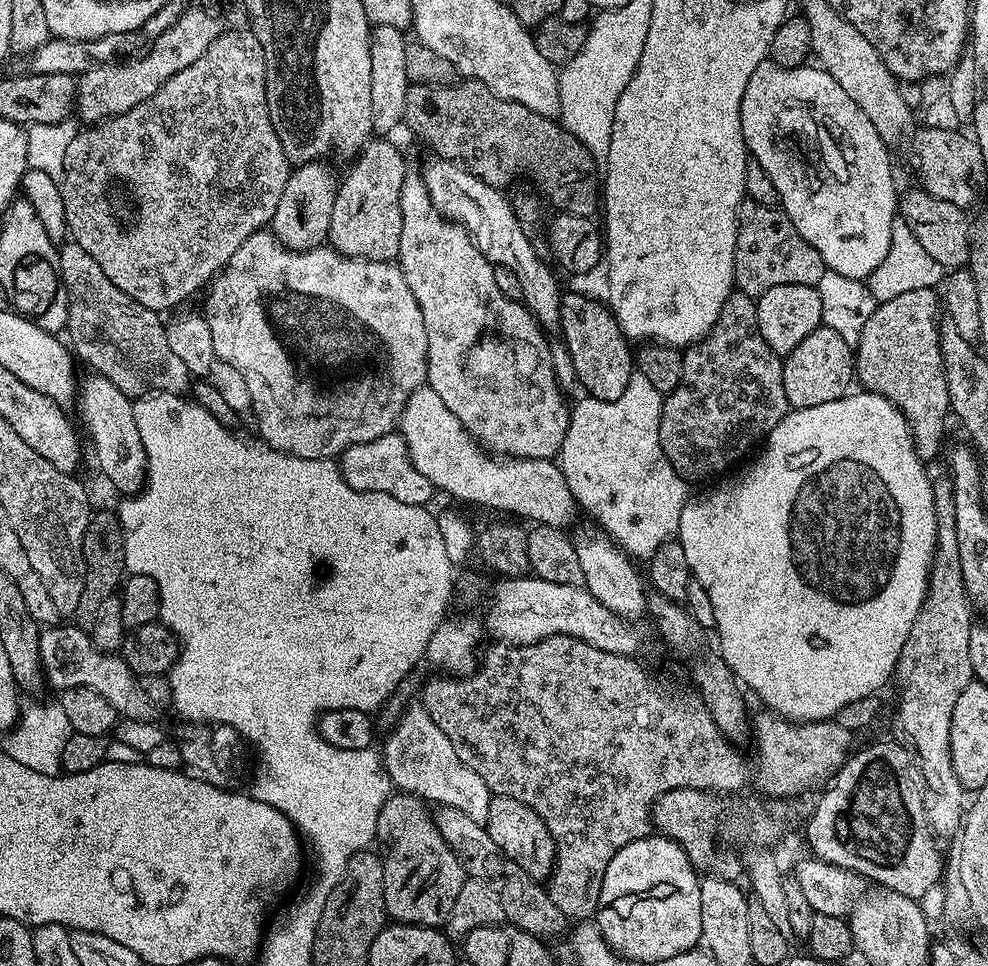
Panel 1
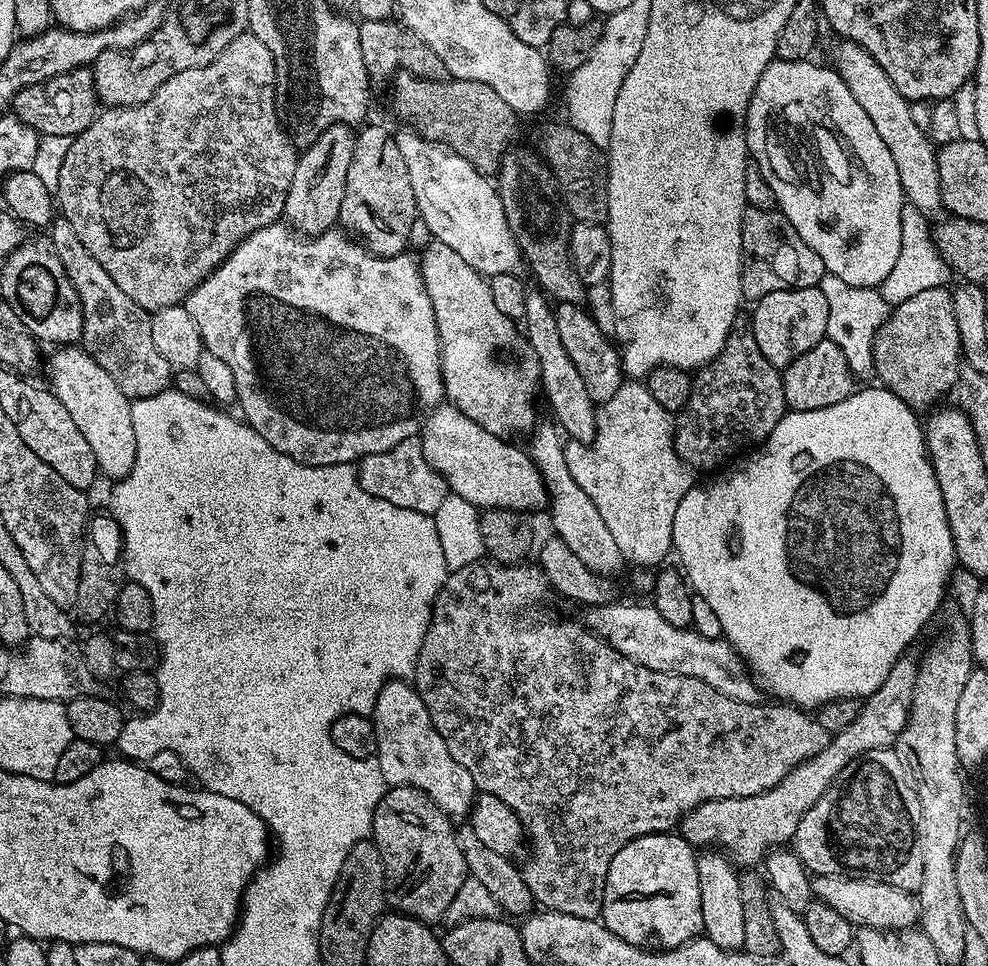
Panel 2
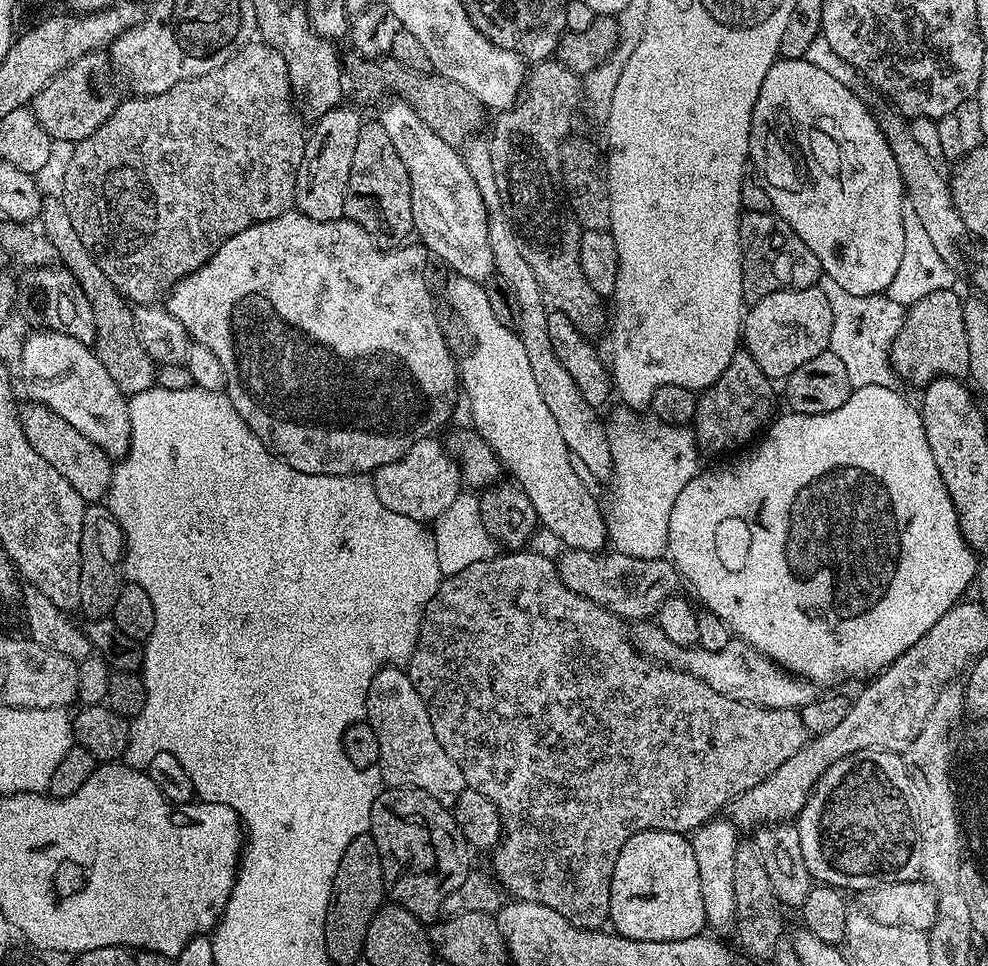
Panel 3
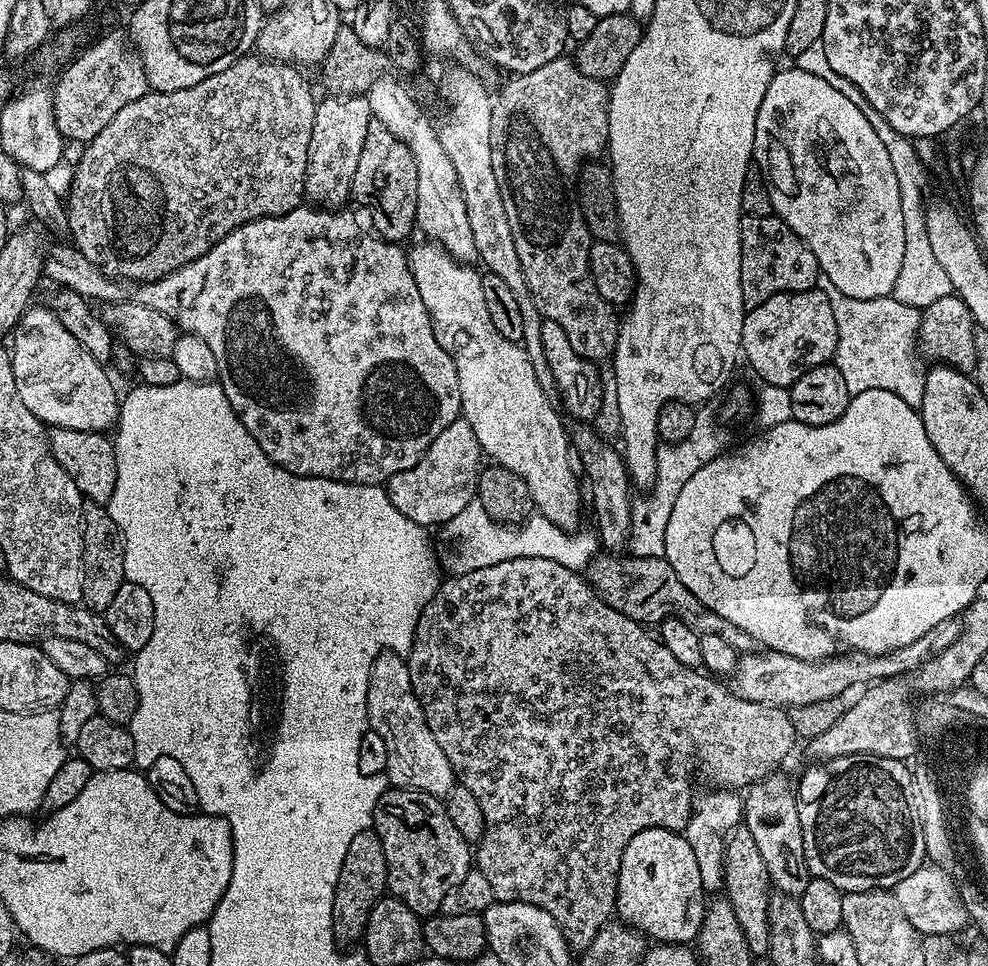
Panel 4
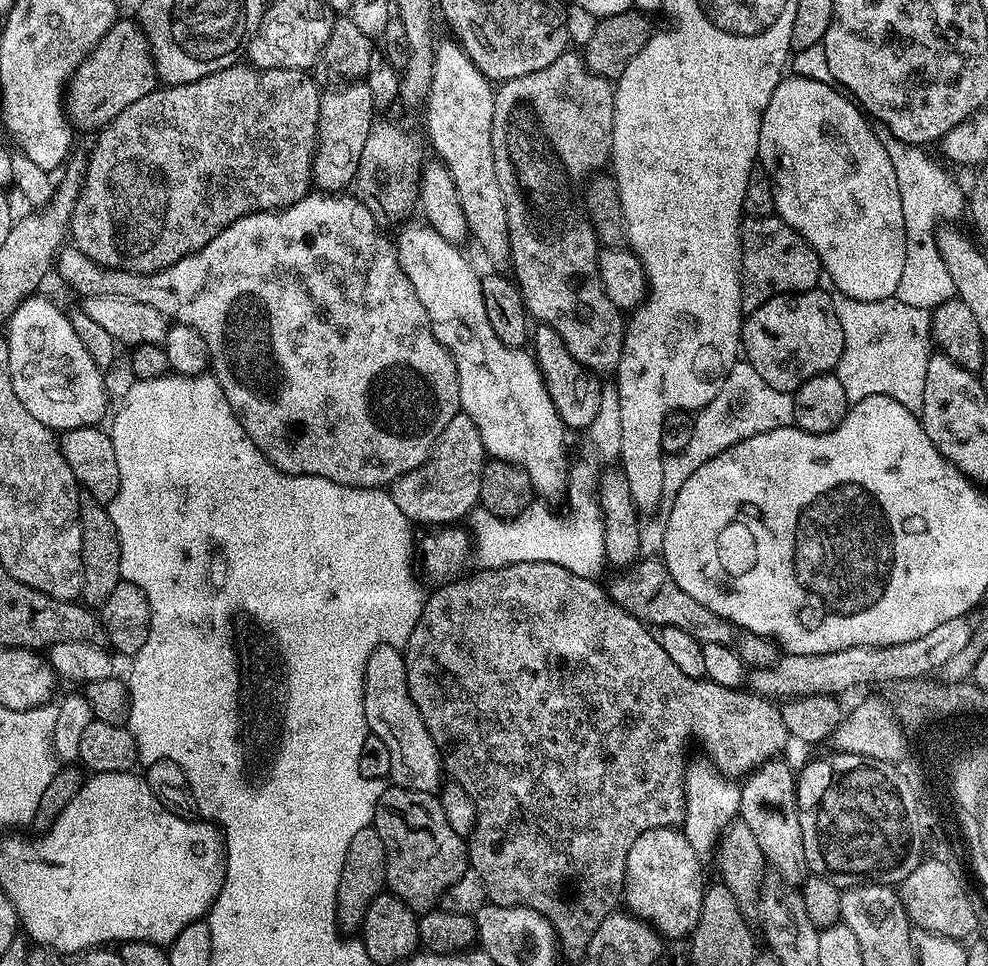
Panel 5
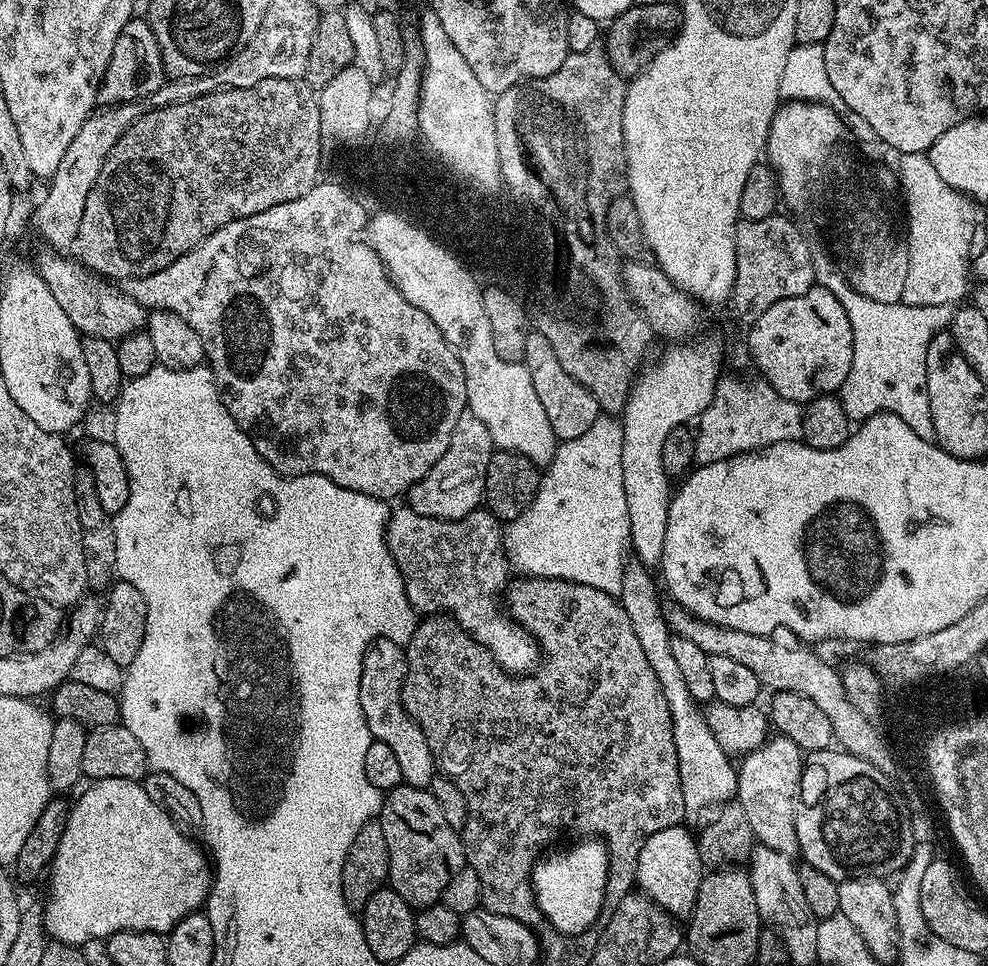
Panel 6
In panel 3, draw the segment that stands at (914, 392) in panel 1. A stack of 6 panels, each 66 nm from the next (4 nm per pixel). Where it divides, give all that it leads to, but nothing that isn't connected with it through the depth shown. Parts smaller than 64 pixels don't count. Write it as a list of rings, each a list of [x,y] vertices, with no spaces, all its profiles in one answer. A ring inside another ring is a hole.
[[[951,288],[935,290],[934,294],[927,295],[907,309],[904,325],[894,338],[891,351],[892,368],[901,381],[904,379],[908,384],[927,386],[940,377],[936,370],[970,370],[970,349],[966,343],[966,325],[962,322],[964,300],[957,292]]]

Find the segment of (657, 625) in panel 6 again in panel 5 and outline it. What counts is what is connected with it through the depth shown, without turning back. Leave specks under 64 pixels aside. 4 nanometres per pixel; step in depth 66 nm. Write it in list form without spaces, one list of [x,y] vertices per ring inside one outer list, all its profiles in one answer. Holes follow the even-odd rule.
[[[711,759],[687,761],[684,769],[684,818],[682,831],[686,842],[702,858],[715,849],[720,833],[740,815],[740,784],[716,767]]]

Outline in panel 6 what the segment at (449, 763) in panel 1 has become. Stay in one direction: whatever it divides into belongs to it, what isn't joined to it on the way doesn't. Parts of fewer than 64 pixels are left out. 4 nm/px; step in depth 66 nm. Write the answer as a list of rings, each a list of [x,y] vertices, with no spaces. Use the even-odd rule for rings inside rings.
[[[387,638],[375,640],[366,650],[364,661],[362,662],[362,682],[358,686],[358,698],[362,702],[362,714],[366,718],[366,726],[370,730],[373,740],[386,742],[390,750],[398,757],[398,766],[402,769],[404,783],[415,788],[428,788],[431,785],[432,777],[437,775],[438,761],[430,750],[426,742],[426,734],[416,724],[416,721],[406,714],[404,703],[402,702],[402,686],[408,673],[408,653],[397,641]]]

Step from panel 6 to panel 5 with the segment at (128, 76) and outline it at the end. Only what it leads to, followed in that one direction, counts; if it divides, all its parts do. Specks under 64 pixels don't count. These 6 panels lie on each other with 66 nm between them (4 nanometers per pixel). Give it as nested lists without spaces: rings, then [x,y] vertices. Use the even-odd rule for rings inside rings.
[[[120,18],[104,35],[91,56],[76,69],[76,75],[70,81],[66,108],[70,113],[71,123],[77,129],[100,130],[111,124],[118,114],[122,114],[126,106],[134,106],[138,98],[146,98],[146,94],[155,92],[157,87],[156,63],[143,28],[135,19]]]

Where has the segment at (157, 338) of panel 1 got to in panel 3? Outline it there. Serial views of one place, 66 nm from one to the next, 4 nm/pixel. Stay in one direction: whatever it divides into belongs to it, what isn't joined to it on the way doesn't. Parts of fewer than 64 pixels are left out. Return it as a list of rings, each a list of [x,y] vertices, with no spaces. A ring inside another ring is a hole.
[[[59,195],[44,196],[38,217],[38,227],[45,236],[50,238],[50,246],[54,246],[59,263],[74,274],[78,286],[82,286],[82,294],[90,298],[90,306],[94,310],[94,326],[96,327],[96,343],[94,351],[96,357],[106,366],[106,374],[114,378],[120,391],[129,397],[137,396],[147,388],[156,384],[157,365],[150,358],[136,334],[136,317],[134,308],[124,295],[115,288],[102,274],[102,266],[94,262],[90,250],[82,242],[78,230],[74,230],[74,221],[70,218],[70,210],[66,210],[63,199]]]

